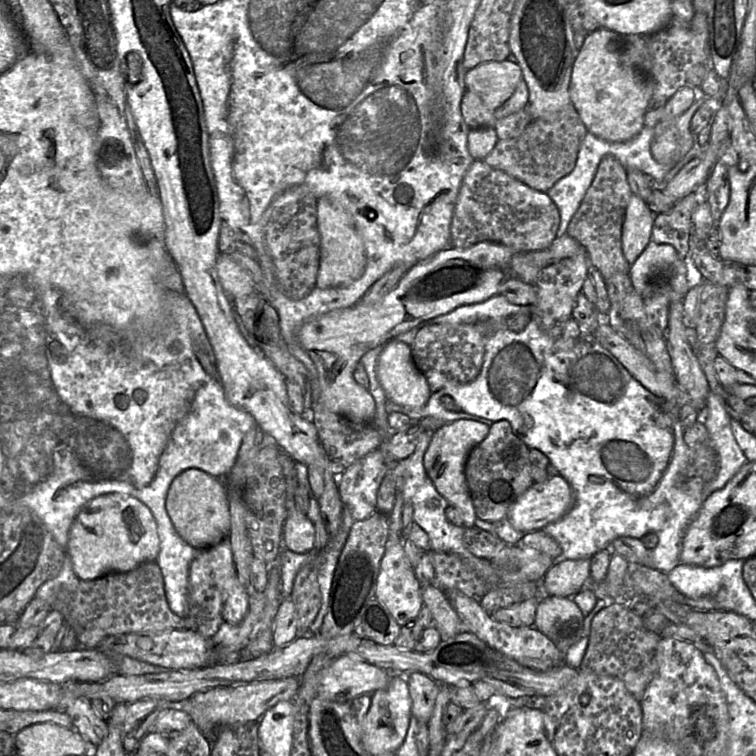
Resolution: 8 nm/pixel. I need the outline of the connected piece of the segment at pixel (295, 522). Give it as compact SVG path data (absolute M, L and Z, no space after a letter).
M295 508L288 510L283 528L283 544L296 553L308 553L316 549L316 532L312 522Z

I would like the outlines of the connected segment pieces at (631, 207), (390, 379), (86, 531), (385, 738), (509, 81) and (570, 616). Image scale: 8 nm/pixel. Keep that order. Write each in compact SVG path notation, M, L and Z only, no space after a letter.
M632 195L626 209L622 233L622 250L630 265L634 264L648 246L655 216L640 196Z
M400 341L387 342L377 364L377 378L386 398L407 408L423 407L432 392L413 361L410 346Z
M120 493L103 494L90 500L77 513L69 532L68 550L72 559L74 572L80 580L96 579L112 572L130 572L143 563L156 560L160 550L157 524L150 509L139 499Z
M404 674L394 675L384 689L371 694L371 705L362 723L361 742L372 755L396 753L402 745L410 724L411 698Z
M509 59L487 62L467 71L466 90L478 94L490 110L496 110L514 93L523 73Z
M570 597L541 598L534 628L553 641L563 653L582 635L584 615Z

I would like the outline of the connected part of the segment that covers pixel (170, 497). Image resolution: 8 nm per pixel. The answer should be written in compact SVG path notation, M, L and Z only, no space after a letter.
M187 469L172 481L166 498L166 510L180 537L198 550L208 549L226 538L231 513L224 478L199 469Z

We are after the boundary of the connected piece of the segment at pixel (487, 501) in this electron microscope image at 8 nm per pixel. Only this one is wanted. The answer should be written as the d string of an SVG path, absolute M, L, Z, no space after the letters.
M509 422L492 424L487 437L469 453L465 464L465 477L476 516L496 523L506 520L511 506L535 482L531 476L530 448L513 432Z

